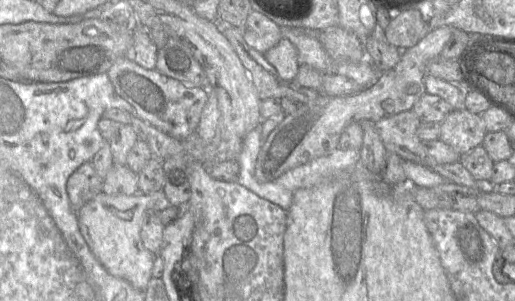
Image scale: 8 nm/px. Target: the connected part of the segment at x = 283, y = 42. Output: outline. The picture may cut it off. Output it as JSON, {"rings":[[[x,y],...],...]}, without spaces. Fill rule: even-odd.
{"rings":[[[286,38],[282,39],[273,48],[266,51],[265,59],[277,72],[278,77],[286,82],[292,83],[298,73],[298,53],[295,46]]]}

